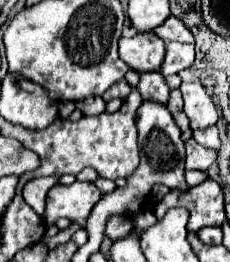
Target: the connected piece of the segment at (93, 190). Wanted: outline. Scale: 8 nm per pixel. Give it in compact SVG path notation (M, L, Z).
M74 182L70 186L56 184L48 190L44 220L54 224L58 218L86 220L94 204L102 198L102 192L92 182Z

